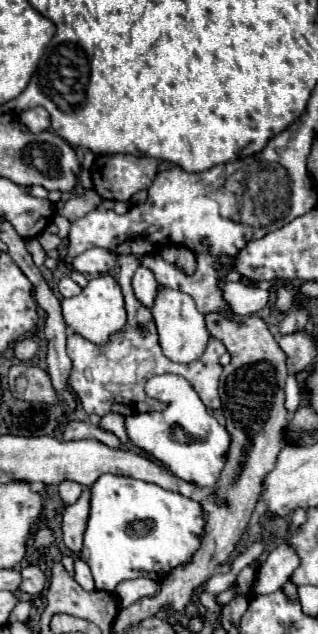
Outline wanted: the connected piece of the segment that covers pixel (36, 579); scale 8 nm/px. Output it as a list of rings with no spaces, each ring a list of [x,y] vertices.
[[[26,566],[20,572],[22,572],[22,578],[24,578],[20,590],[28,592],[32,596],[38,596],[38,594],[42,594],[46,590],[46,582],[48,580],[46,580],[46,574],[38,566]]]

